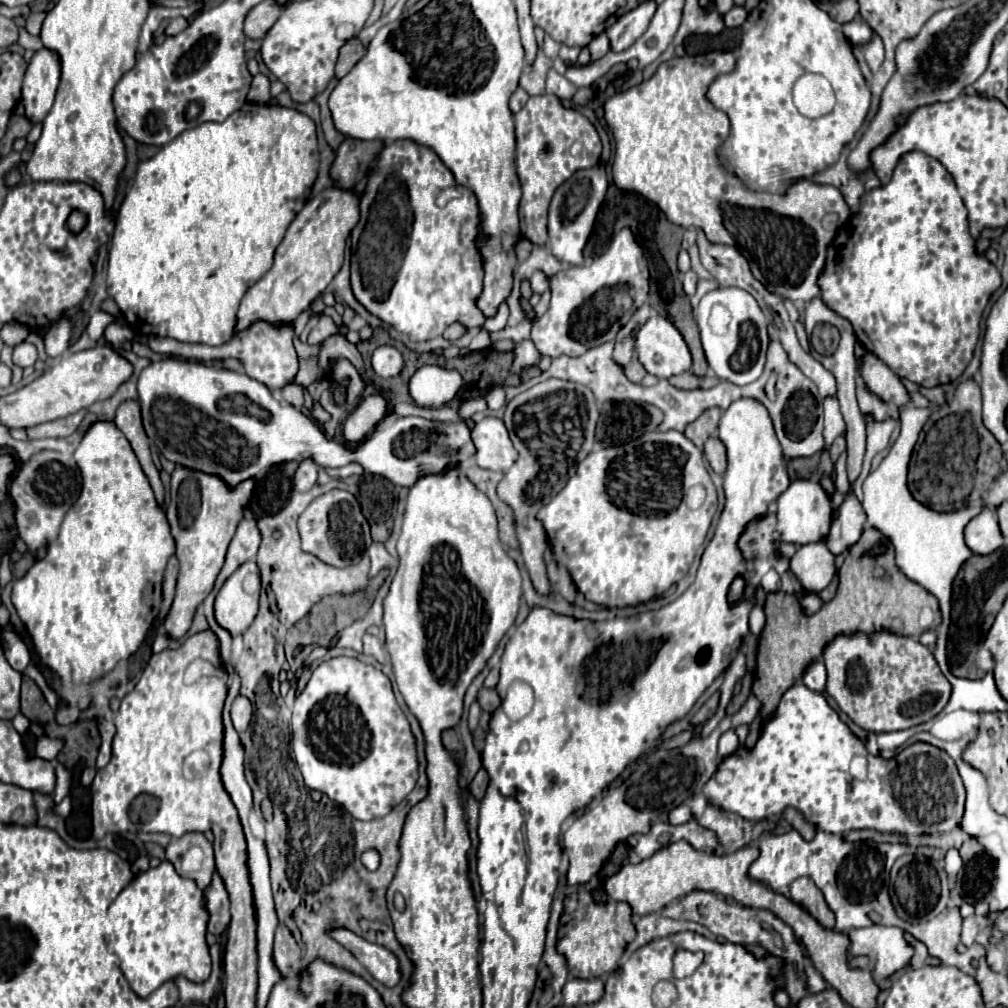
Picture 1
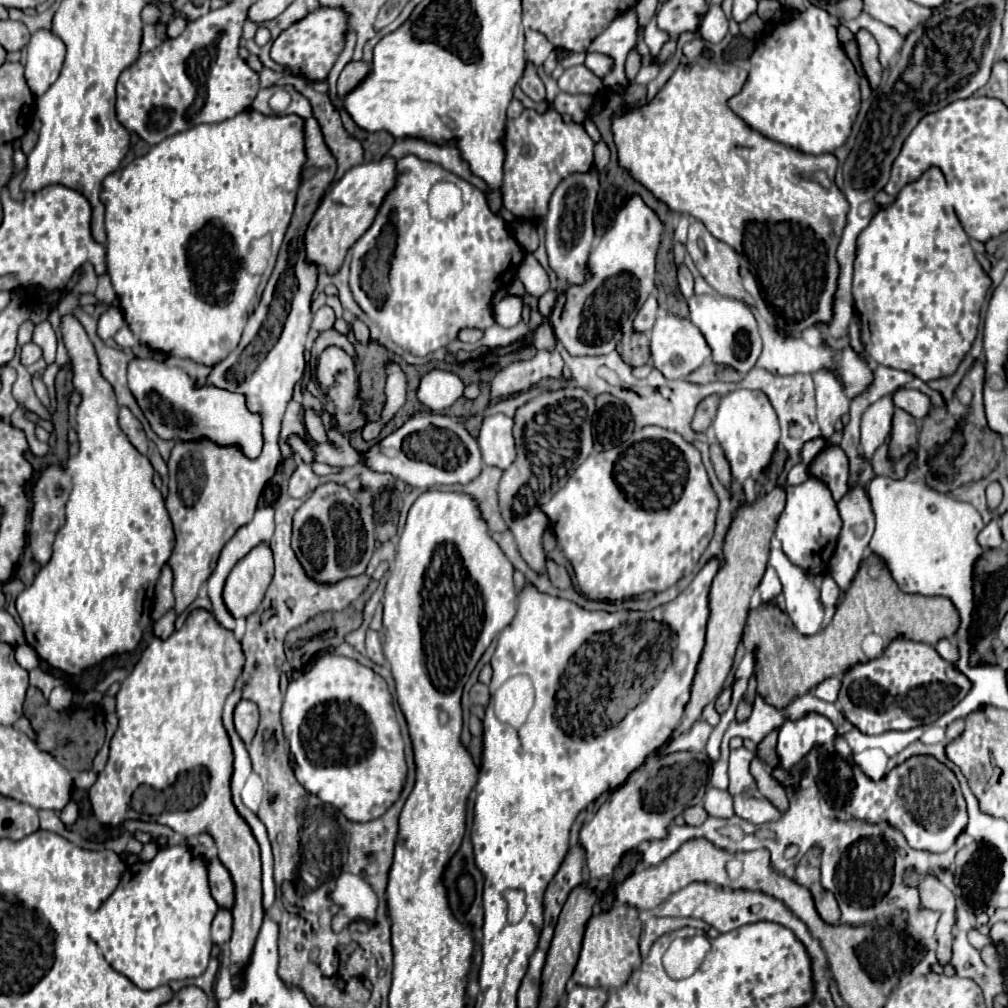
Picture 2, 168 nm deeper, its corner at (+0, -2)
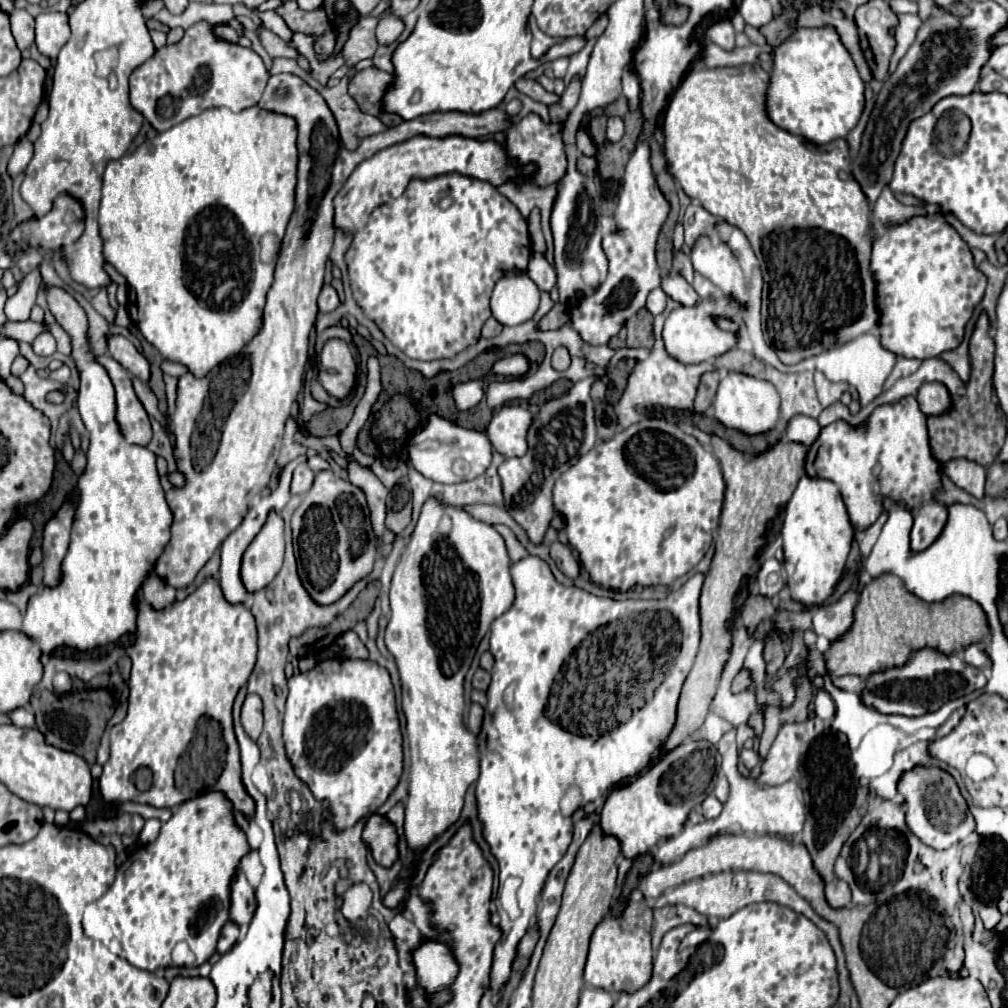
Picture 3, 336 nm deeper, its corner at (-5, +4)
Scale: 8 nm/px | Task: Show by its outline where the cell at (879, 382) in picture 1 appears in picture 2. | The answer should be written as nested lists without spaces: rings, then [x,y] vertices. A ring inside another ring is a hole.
[[[898,390],[894,394],[894,402],[898,408],[906,410],[908,414],[912,414],[914,418],[924,418],[930,410],[930,398],[926,394],[922,394],[920,390]]]

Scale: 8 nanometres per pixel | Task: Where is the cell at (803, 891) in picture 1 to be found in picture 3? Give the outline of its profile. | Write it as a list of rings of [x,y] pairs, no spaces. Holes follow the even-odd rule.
[[[825,732],[813,740],[805,758],[805,778],[807,778],[807,820],[801,832],[801,842],[813,858],[813,866],[825,880],[825,898],[831,908],[851,908],[849,886],[833,874],[833,862],[839,856],[843,842],[861,822],[867,810],[867,790],[861,788],[855,776],[855,766],[851,762],[851,752],[847,738],[841,732]]]

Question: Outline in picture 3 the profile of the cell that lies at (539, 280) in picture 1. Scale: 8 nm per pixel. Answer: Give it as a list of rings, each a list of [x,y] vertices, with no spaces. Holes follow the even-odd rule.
[[[539,252],[531,254],[529,266],[527,266],[527,276],[537,284],[539,290],[545,290],[545,292],[549,292],[555,286],[555,282],[557,282],[553,266]]]

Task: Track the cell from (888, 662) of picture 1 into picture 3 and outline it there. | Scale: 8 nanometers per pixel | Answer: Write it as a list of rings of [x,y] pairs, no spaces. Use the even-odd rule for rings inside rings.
[[[921,648],[909,654],[903,666],[895,666],[883,672],[873,672],[865,678],[865,690],[861,690],[861,702],[877,712],[901,714],[901,716],[923,716],[939,710],[945,702],[955,700],[957,694],[967,696],[987,684],[987,676],[981,668],[965,664],[959,654],[943,654],[935,648]]]

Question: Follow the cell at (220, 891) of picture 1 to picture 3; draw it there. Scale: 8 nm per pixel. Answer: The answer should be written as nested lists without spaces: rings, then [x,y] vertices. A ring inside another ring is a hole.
[[[231,920],[225,922],[225,926],[223,926],[223,930],[221,930],[221,936],[219,936],[219,942],[217,942],[217,952],[219,952],[219,954],[227,952],[227,950],[237,942],[239,932],[241,932],[241,930],[239,930],[237,924],[233,924]]]

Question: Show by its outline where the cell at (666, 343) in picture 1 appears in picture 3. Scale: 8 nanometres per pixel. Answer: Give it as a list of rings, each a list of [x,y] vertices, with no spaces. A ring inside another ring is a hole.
[[[709,298],[709,300],[701,300],[697,306],[691,306],[691,308],[685,308],[685,306],[675,308],[667,316],[665,328],[663,328],[665,350],[675,360],[681,360],[681,364],[701,364],[701,362],[707,362],[707,360],[713,360],[717,356],[725,354],[727,350],[731,350],[737,344],[737,338],[735,338],[735,334],[717,328],[713,322],[713,316],[721,314],[721,316],[733,318],[737,314],[737,310],[739,310],[739,306],[735,302],[731,302],[729,298],[721,298],[721,300]]]

